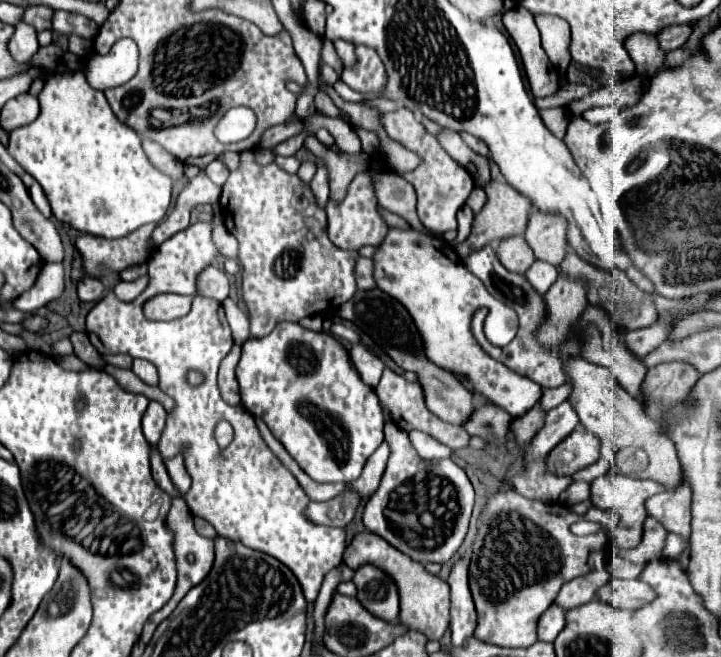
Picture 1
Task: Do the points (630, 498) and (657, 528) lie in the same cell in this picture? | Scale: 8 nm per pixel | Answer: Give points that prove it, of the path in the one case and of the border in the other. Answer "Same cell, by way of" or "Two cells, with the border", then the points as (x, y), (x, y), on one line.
Two cells, with the border (618, 552), (620, 550), (629, 550), (639, 545), (643, 534), (642, 526), (644, 520), (648, 516)

